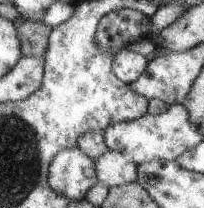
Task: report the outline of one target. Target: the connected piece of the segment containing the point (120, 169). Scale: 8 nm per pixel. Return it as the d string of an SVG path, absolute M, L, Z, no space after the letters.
M106 149L106 152L94 161L94 168L99 181L108 187L130 184L137 180L137 164L134 164L134 161L128 156L115 150Z

